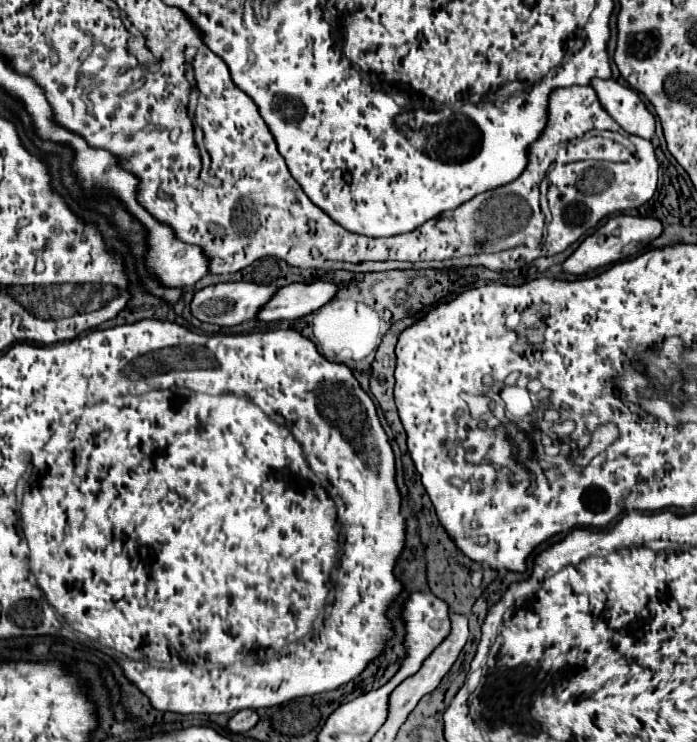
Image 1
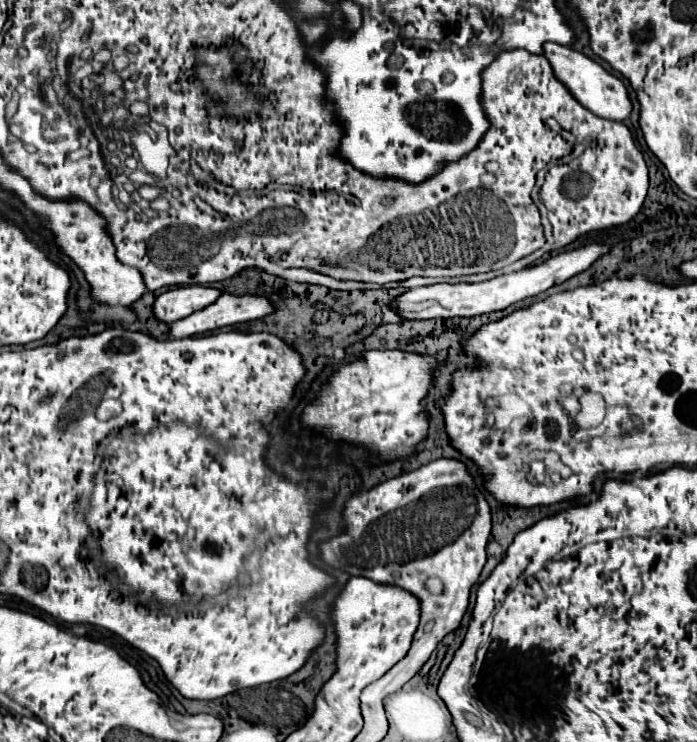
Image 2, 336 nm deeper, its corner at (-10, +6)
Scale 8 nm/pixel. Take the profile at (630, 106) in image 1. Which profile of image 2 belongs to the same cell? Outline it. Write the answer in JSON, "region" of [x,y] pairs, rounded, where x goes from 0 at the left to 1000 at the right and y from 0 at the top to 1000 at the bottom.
{"region":[[[779,58],[779,77],[788,82],[796,104],[816,120],[816,125],[848,152],[877,163],[894,163],[905,152],[905,136],[897,115],[877,98],[871,98],[859,85],[839,77],[836,71],[816,66],[802,58]]]}

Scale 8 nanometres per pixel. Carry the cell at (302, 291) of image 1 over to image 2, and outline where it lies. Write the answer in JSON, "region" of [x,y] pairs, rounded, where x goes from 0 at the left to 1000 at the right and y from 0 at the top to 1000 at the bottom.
{"region":[[[320,395],[314,403],[271,427],[263,427],[242,438],[245,457],[263,457],[274,451],[291,451],[297,446],[360,433],[380,427],[392,419],[392,411],[383,403],[363,400],[363,398],[329,398]]]}

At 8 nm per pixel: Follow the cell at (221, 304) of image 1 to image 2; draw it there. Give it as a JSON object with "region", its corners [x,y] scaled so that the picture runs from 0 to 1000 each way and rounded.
{"region":[[[291,384],[242,389],[222,403],[220,425],[231,435],[248,435],[280,422],[280,416],[291,416],[291,411],[303,411],[303,406],[308,406],[314,398],[317,392]]]}

